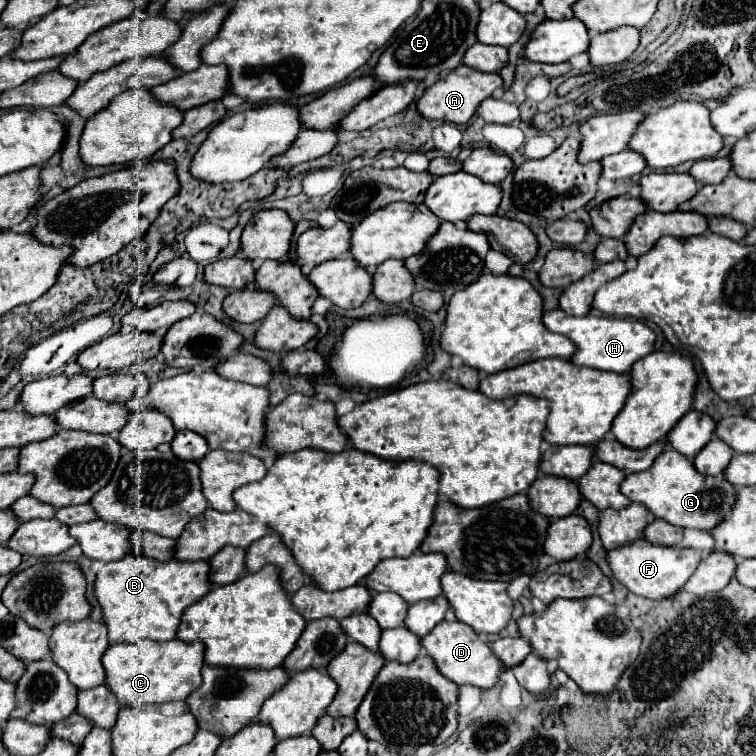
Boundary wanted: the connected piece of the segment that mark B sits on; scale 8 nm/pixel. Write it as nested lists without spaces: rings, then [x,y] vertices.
[[[129,554],[123,560],[117,562],[107,562],[95,580],[95,596],[103,608],[105,614],[105,624],[109,628],[109,638],[111,642],[137,642],[141,638],[151,638],[151,640],[173,640],[181,622],[181,614],[187,606],[193,602],[201,600],[213,586],[209,580],[211,566],[207,560],[195,560],[195,562],[185,562],[185,560],[169,560],[169,562],[159,562],[155,558],[145,558],[145,556],[135,556]]]

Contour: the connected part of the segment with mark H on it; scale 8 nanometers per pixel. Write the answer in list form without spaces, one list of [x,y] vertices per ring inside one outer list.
[[[549,310],[543,314],[543,324],[557,334],[567,336],[575,342],[577,352],[571,358],[577,366],[587,366],[595,370],[629,372],[631,366],[643,356],[651,354],[655,348],[655,332],[641,320],[621,320],[605,316],[573,316],[563,310]]]

